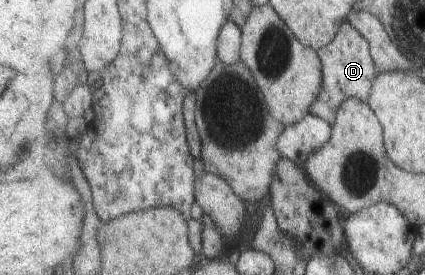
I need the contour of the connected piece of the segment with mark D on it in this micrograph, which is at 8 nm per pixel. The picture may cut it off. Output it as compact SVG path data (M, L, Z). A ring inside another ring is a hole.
M350 19L343 24L339 36L320 50L320 55L324 62L325 84L319 100L312 106L312 113L335 124L343 104L350 98L359 97L371 102L375 83L381 74L371 52L371 42Z

